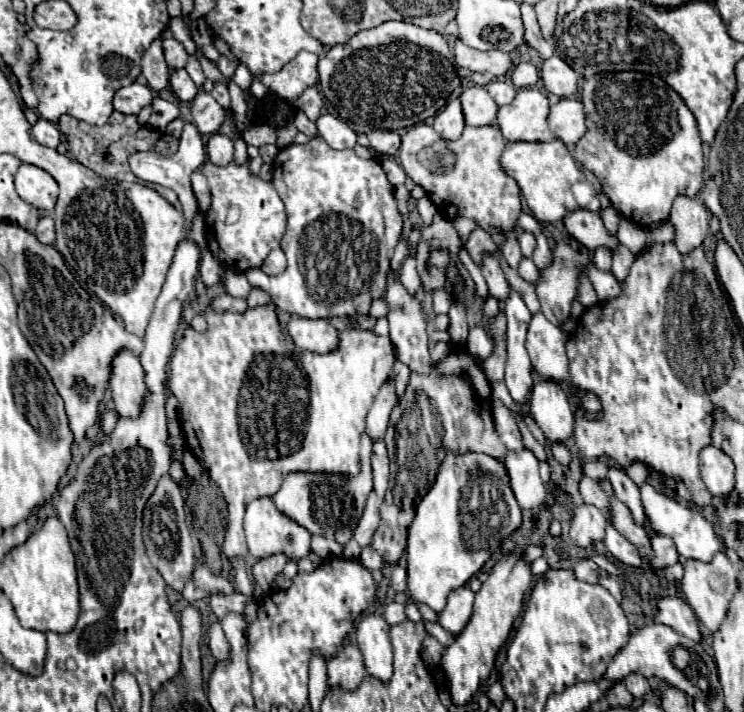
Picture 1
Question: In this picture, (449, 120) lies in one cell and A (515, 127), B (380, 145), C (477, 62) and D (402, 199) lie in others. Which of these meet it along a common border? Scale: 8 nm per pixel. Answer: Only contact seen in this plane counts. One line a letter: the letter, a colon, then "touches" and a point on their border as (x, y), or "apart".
A: apart
B: apart
C: apart
D: apart

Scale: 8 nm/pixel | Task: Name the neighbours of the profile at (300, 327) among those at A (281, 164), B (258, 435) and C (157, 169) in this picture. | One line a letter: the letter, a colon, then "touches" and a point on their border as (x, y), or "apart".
A: touches (309, 317)
B: touches (309, 350)
C: apart

